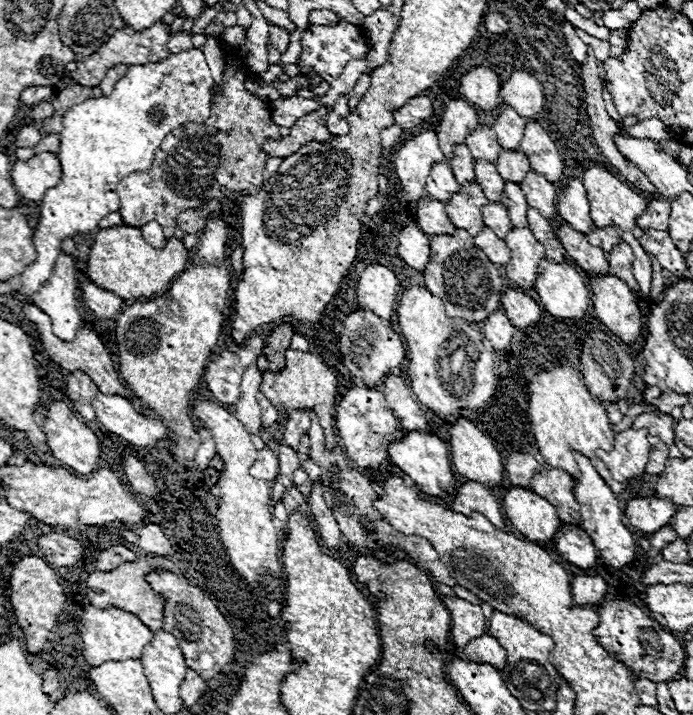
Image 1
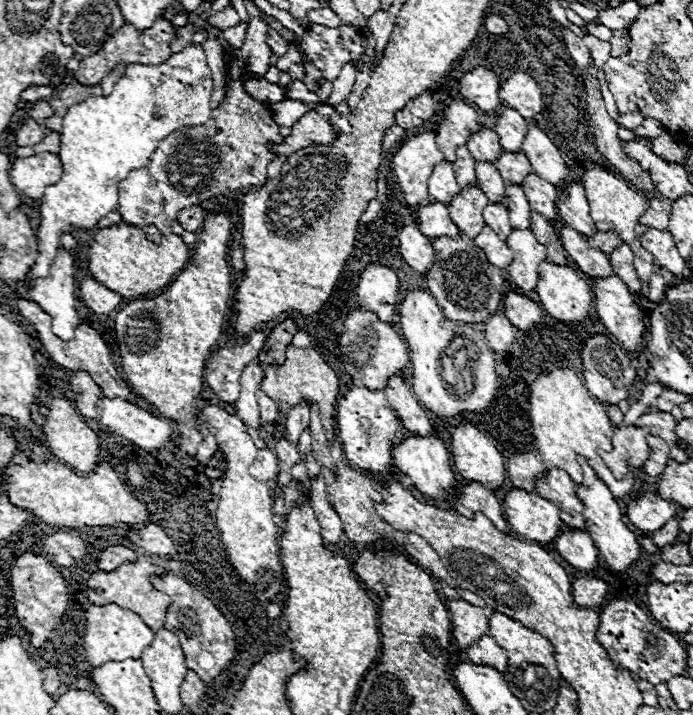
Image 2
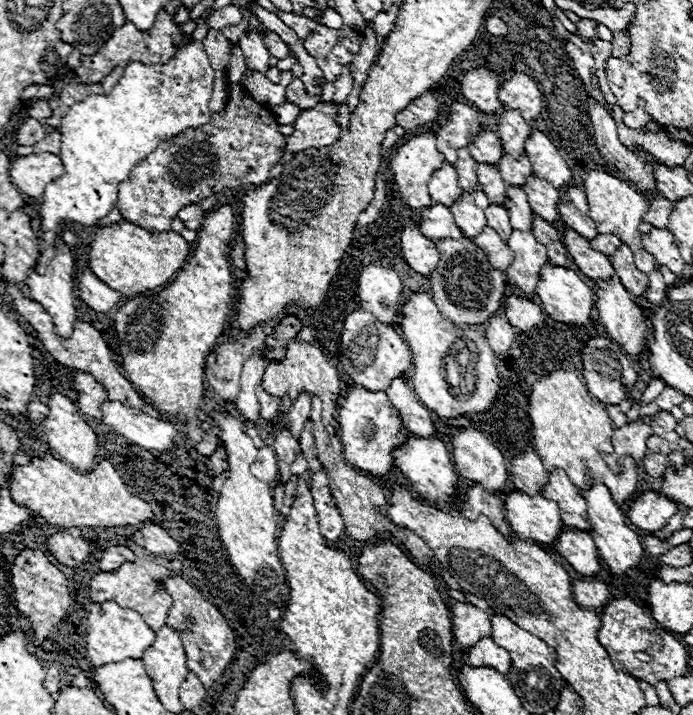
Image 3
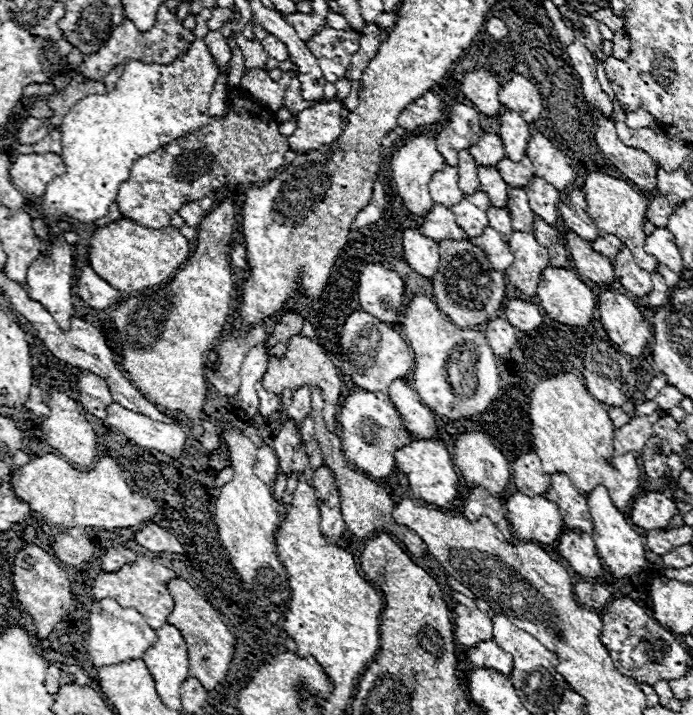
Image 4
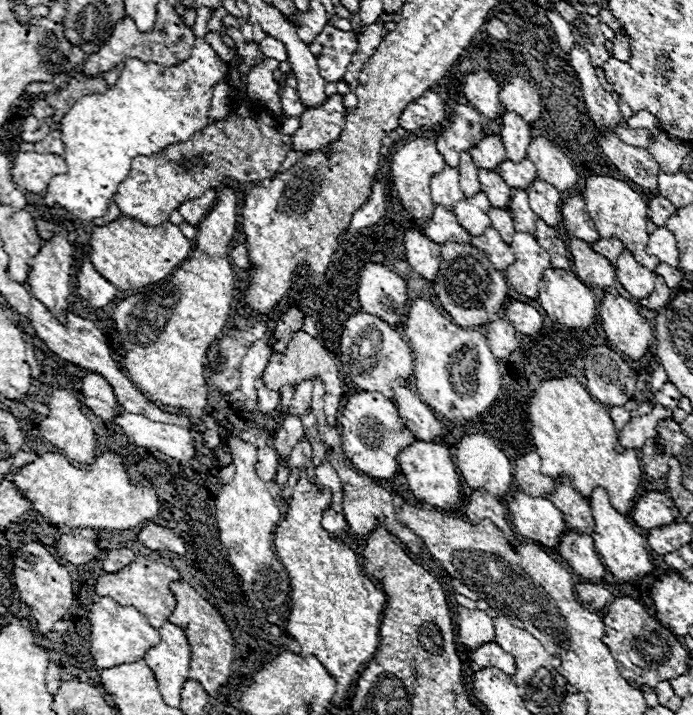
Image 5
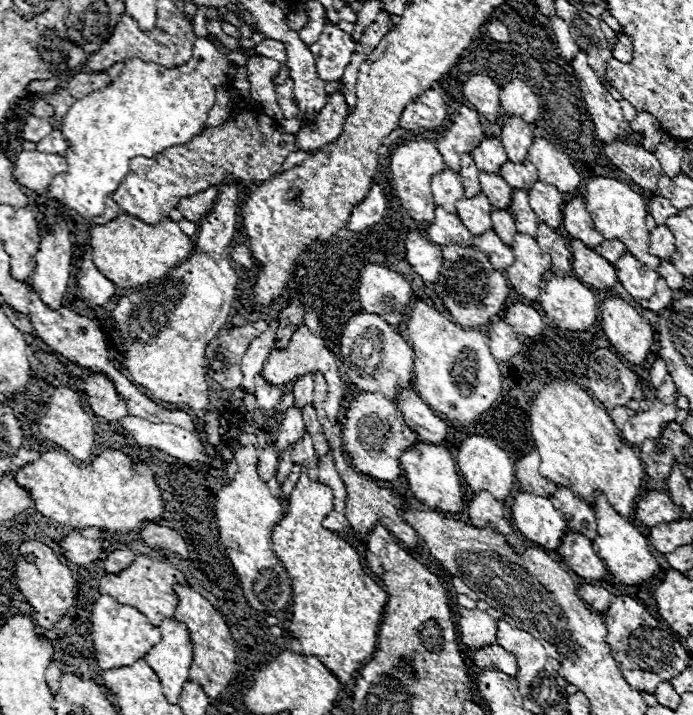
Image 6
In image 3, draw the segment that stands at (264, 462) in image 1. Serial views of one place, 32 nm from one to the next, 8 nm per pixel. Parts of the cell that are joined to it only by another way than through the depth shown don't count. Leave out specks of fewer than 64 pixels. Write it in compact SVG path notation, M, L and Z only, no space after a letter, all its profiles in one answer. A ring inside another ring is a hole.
M268 446L258 450L256 462L250 467L252 474L262 480L262 482L274 482L278 476L278 464L276 464L276 454Z

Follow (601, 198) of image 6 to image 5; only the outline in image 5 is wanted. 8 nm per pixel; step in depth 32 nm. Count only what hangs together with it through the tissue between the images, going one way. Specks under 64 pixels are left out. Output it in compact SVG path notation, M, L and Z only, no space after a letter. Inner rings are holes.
M592 174L586 178L584 186L584 200L586 200L586 210L590 218L594 220L600 236L614 236L624 242L624 246L632 252L632 256L638 260L648 270L654 270L660 262L656 256L650 256L646 252L648 244L648 232L646 232L646 208L648 202L644 202L644 196L634 192L626 182L602 176L602 174Z

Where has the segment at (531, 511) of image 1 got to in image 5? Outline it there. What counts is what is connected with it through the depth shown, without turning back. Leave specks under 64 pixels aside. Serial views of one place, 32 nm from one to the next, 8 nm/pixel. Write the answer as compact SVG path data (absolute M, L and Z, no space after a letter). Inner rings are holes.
M516 492L508 500L510 522L522 538L530 538L542 546L556 546L568 530L562 512L542 496L528 496Z

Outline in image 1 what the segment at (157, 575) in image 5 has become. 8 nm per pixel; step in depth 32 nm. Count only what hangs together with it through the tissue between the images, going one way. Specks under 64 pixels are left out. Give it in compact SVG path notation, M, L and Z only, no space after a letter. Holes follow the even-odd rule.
M138 558L136 562L126 562L112 572L96 570L86 578L86 598L92 606L102 608L102 610L116 606L120 610L134 612L142 620L142 624L146 624L152 632L158 632L158 630L162 630L164 600L160 596L156 596L154 590L150 588L150 584L146 584L146 580L144 580L144 574L150 572L152 568L154 566L150 566L144 558Z

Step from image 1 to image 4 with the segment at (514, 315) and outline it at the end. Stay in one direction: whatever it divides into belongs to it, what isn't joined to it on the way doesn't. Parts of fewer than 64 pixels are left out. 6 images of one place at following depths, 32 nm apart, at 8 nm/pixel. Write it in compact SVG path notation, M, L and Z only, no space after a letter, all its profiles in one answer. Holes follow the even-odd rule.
M508 298L504 312L508 316L508 322L518 328L520 332L530 332L536 330L542 324L542 314L540 306L520 300L520 298Z

